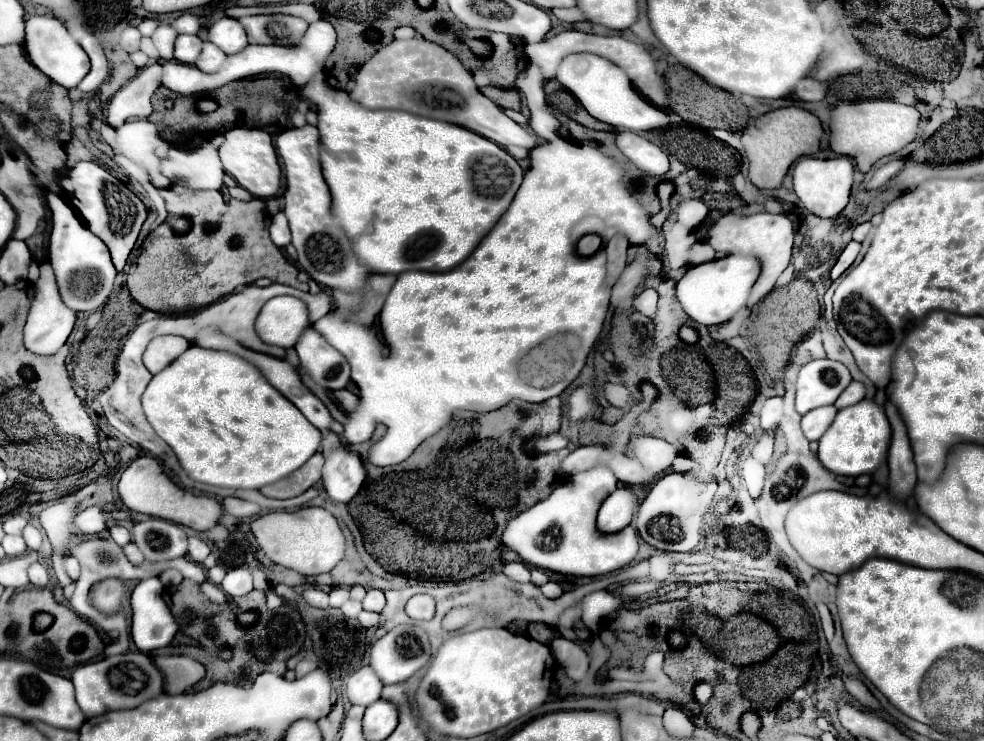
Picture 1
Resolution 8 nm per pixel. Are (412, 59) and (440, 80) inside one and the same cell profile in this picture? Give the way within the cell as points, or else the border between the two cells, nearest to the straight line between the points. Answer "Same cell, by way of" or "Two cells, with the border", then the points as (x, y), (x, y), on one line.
Same cell, by way of (420, 72)

